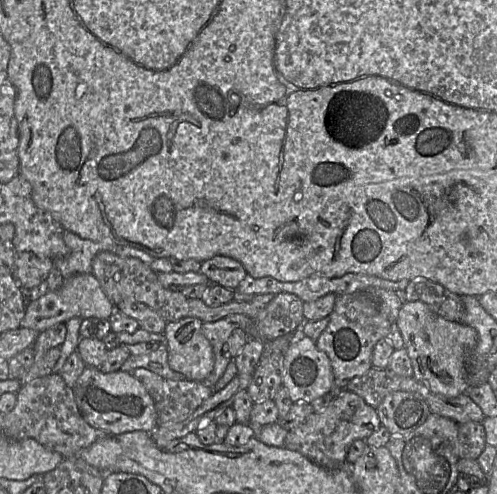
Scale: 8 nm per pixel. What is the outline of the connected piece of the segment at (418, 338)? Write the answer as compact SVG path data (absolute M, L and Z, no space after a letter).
M421 301L403 302L396 326L402 335L416 380L434 394L448 398L467 393L470 389L467 383L467 357L478 341L474 328L444 319Z

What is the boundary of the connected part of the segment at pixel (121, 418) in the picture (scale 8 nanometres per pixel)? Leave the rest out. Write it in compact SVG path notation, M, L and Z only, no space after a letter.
M86 366L73 386L73 395L85 421L107 434L122 434L137 430L153 432L158 425L152 397L130 372L103 373L95 367Z

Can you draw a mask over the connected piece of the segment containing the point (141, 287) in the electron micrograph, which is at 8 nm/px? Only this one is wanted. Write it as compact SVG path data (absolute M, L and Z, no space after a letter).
M108 251L96 254L92 261L92 274L99 281L110 302L115 306L126 299L134 299L144 303L166 322L175 322L185 317L195 317L202 322L215 322L230 314L244 314L256 319L257 314L263 308L256 308L250 302L237 302L235 300L218 307L207 306L202 299L188 298L181 291L172 291L164 288L157 278L157 273L149 265L138 258L121 257Z

